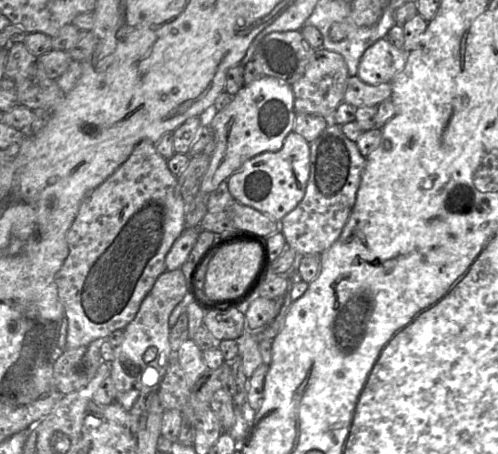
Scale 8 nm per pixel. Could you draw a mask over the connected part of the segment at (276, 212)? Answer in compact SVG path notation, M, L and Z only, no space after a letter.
M291 131L283 146L276 152L265 152L249 159L228 179L233 199L281 221L294 210L305 195L310 174L310 144L301 135Z

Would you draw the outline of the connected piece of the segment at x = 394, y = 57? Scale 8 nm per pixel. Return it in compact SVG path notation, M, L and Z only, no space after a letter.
M386 38L379 39L362 55L357 77L371 86L391 83L405 66L406 55L405 51L397 49Z

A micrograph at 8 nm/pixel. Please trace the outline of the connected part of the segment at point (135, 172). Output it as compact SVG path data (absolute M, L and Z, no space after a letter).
M142 140L137 143L129 157L83 199L78 213L67 232L68 255L56 274L58 295L68 318L65 349L76 349L96 339L106 339L113 331L124 329L133 320L142 301L152 289L157 278L166 271L165 257L173 243L185 229L185 206L185 200L178 190L177 176L170 171L167 159L158 153L155 144L150 140Z

